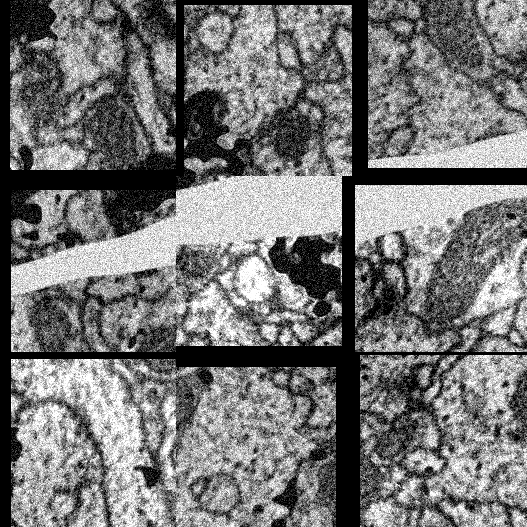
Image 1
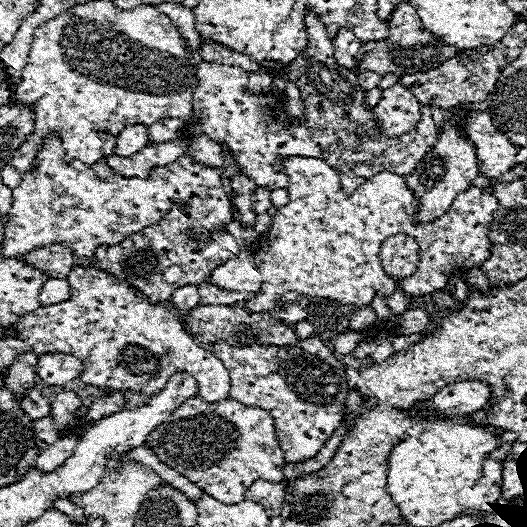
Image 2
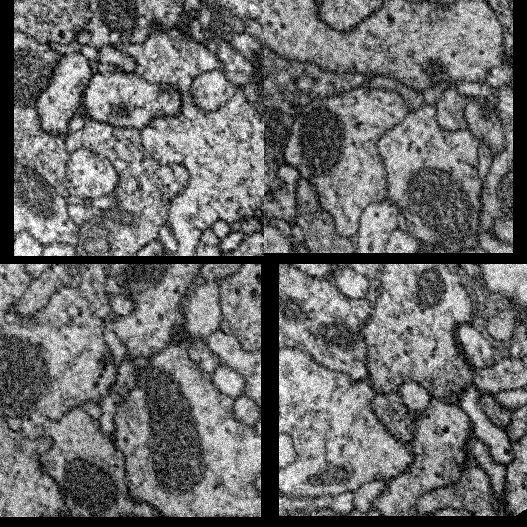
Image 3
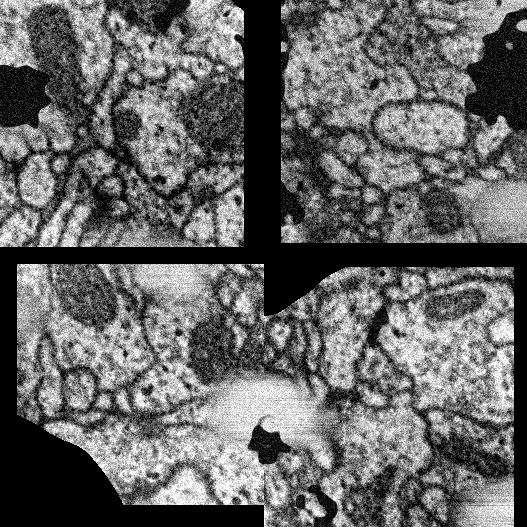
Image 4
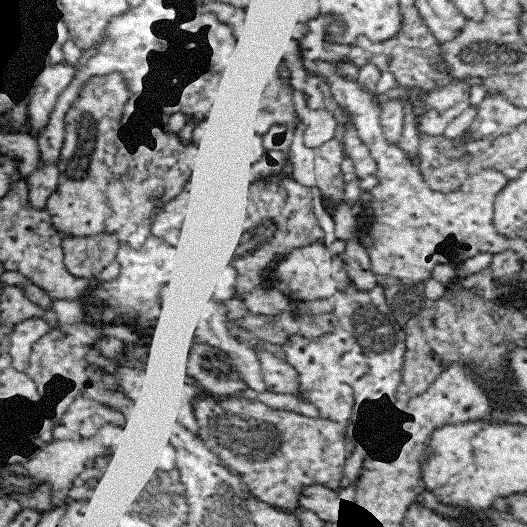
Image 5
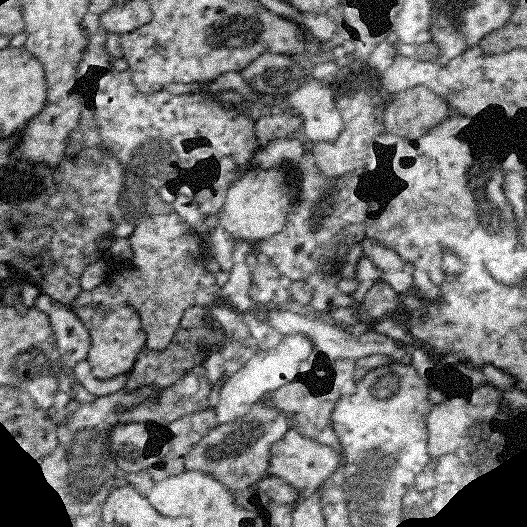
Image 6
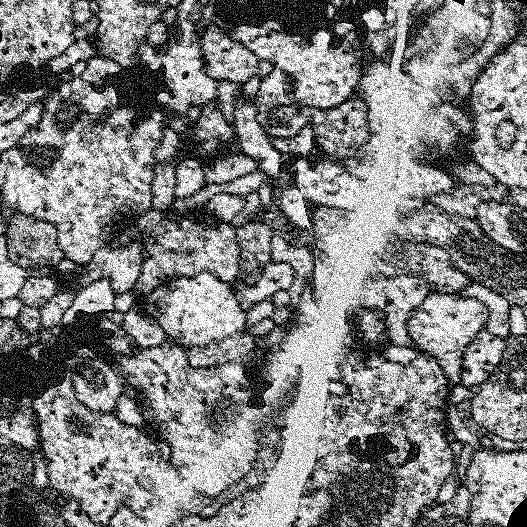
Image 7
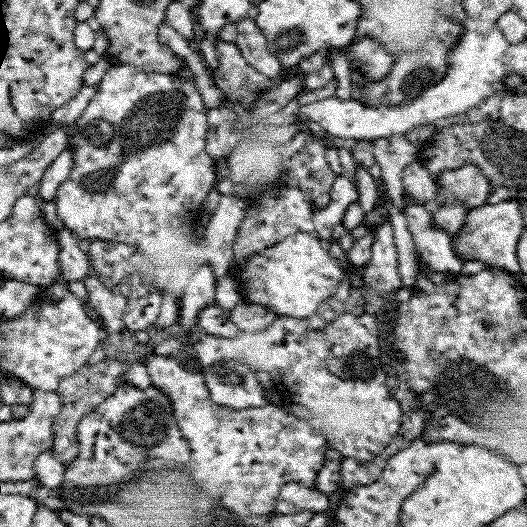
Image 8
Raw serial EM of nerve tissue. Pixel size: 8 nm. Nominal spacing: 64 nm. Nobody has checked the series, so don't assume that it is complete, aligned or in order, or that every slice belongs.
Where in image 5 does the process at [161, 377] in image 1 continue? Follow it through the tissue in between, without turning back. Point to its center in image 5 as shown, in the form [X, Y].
[356, 339]

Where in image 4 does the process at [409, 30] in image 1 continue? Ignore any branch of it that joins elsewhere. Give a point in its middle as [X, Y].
[411, 286]

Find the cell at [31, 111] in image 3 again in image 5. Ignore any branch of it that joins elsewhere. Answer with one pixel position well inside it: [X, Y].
[524, 90]

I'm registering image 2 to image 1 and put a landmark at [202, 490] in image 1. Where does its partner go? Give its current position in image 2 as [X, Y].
[398, 270]

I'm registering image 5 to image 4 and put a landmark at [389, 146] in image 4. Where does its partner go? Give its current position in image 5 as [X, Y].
[526, 229]

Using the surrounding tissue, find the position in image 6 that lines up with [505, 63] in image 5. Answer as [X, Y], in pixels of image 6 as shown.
[207, 451]

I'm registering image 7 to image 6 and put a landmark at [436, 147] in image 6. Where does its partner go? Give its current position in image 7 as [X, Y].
[45, 204]

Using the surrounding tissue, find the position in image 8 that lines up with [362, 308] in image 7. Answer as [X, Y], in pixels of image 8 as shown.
[423, 242]

